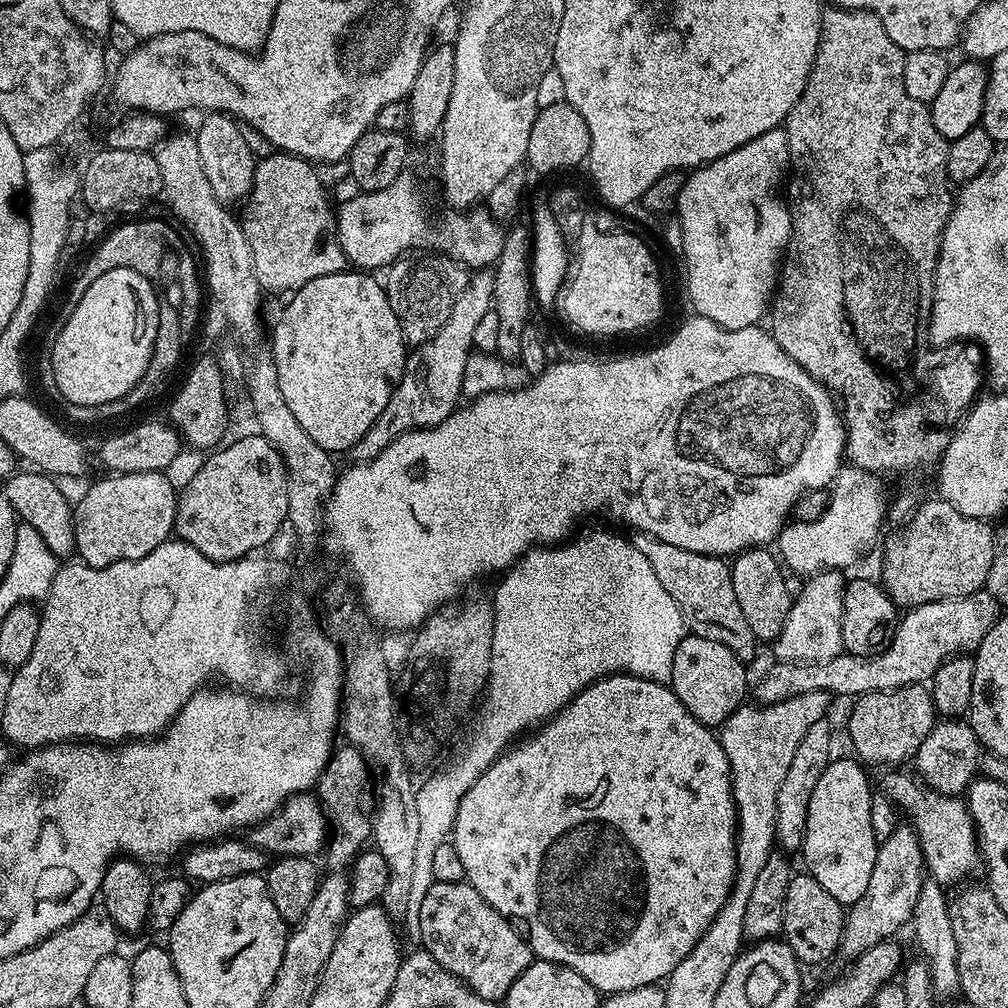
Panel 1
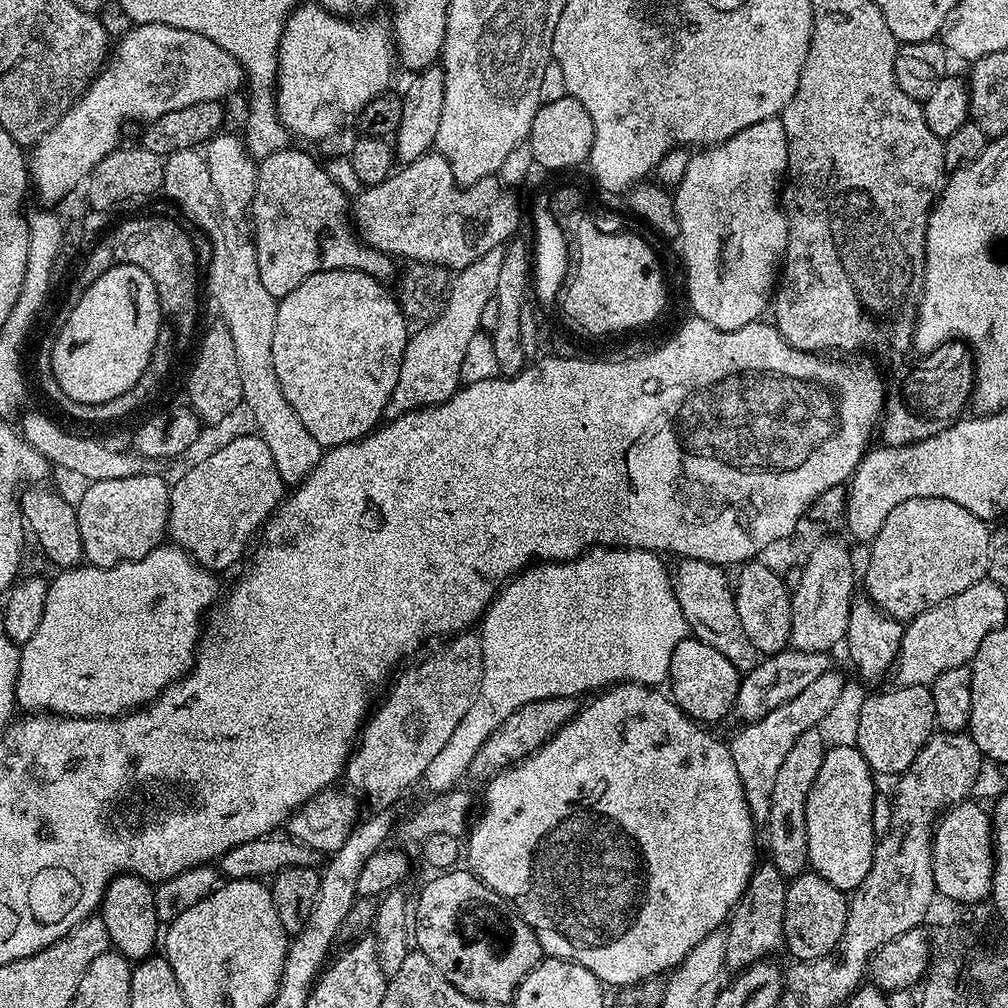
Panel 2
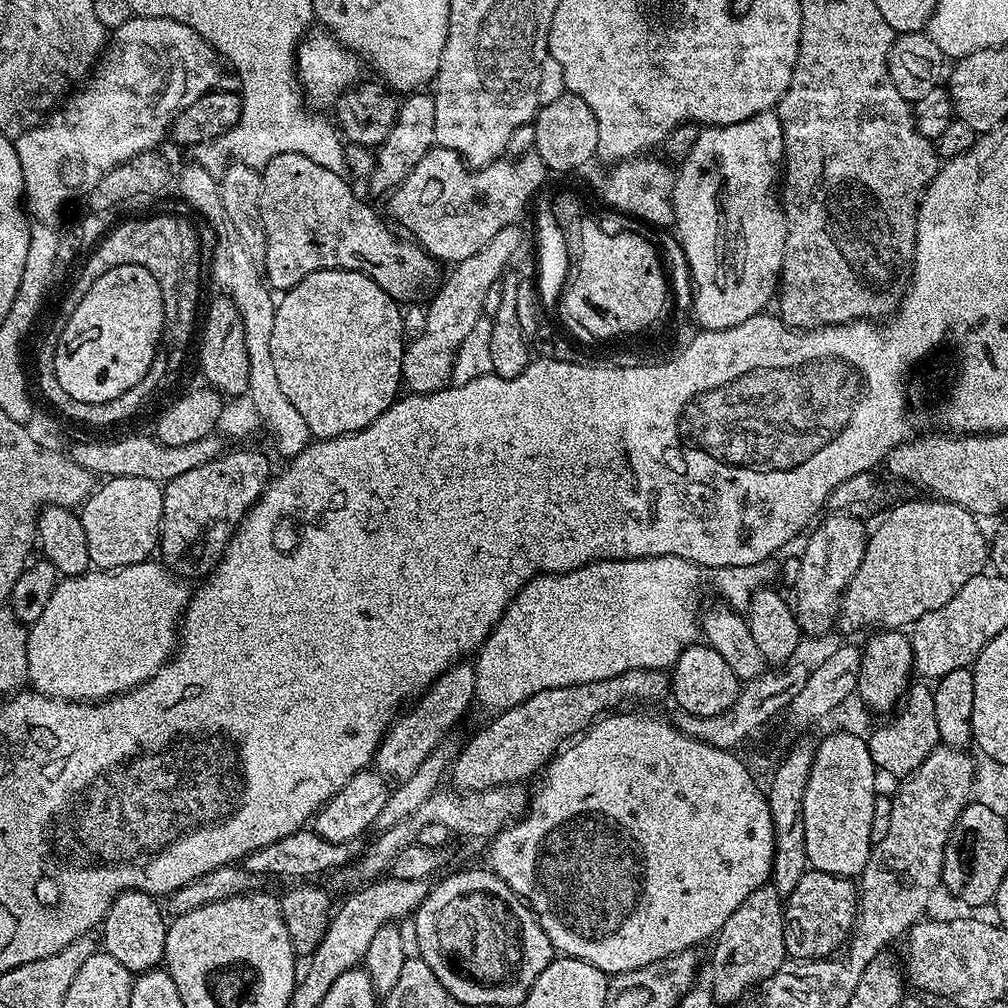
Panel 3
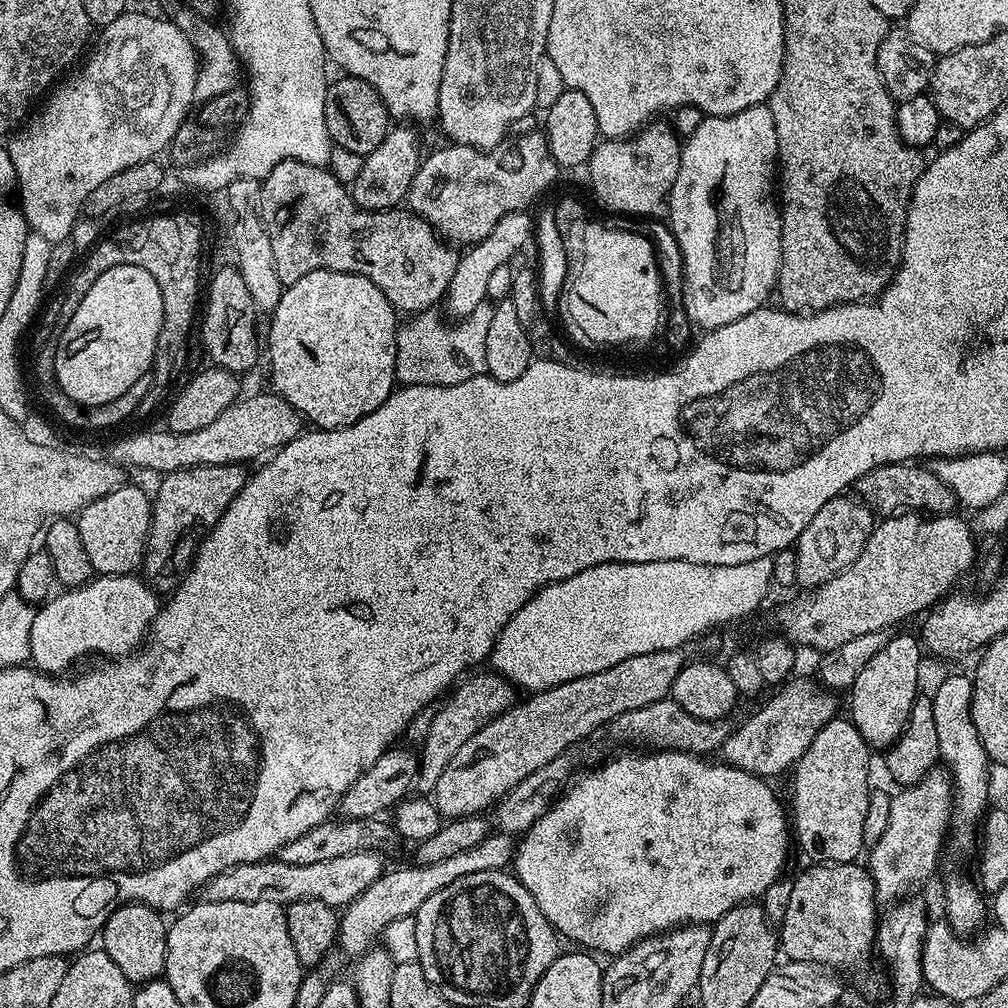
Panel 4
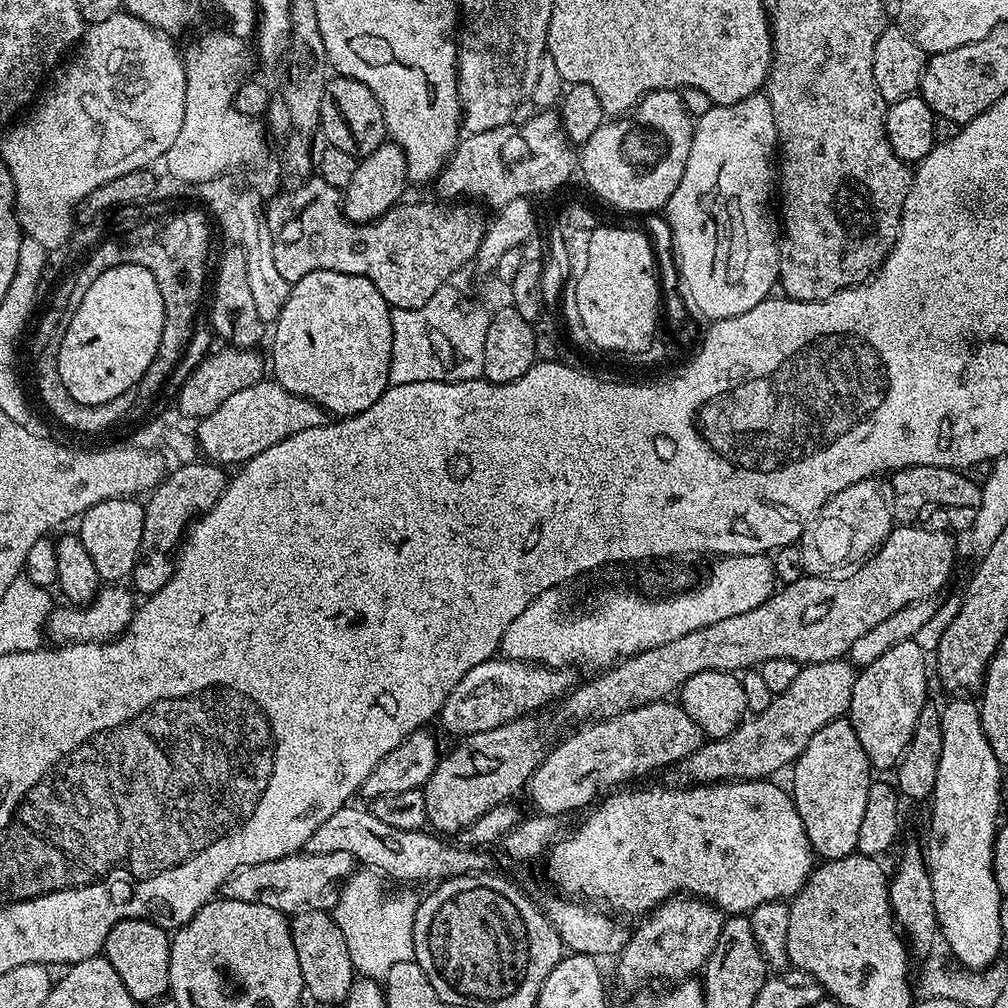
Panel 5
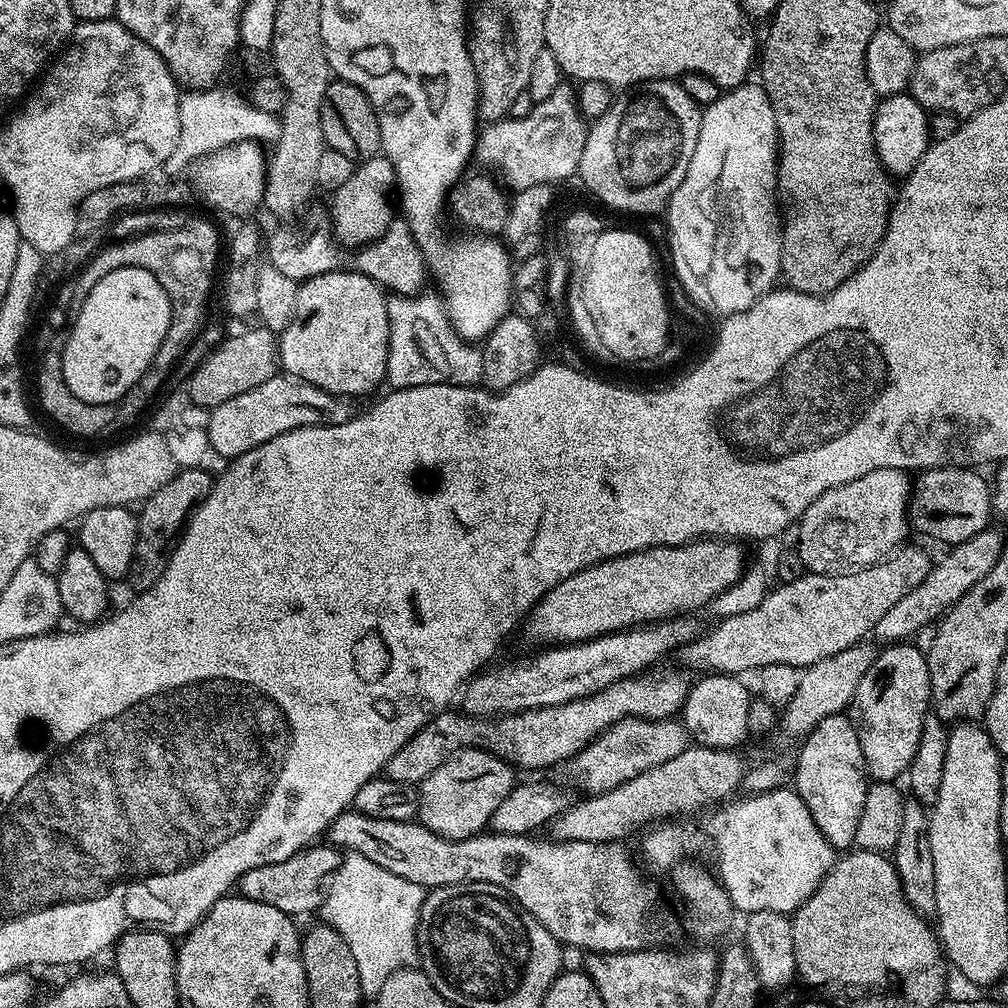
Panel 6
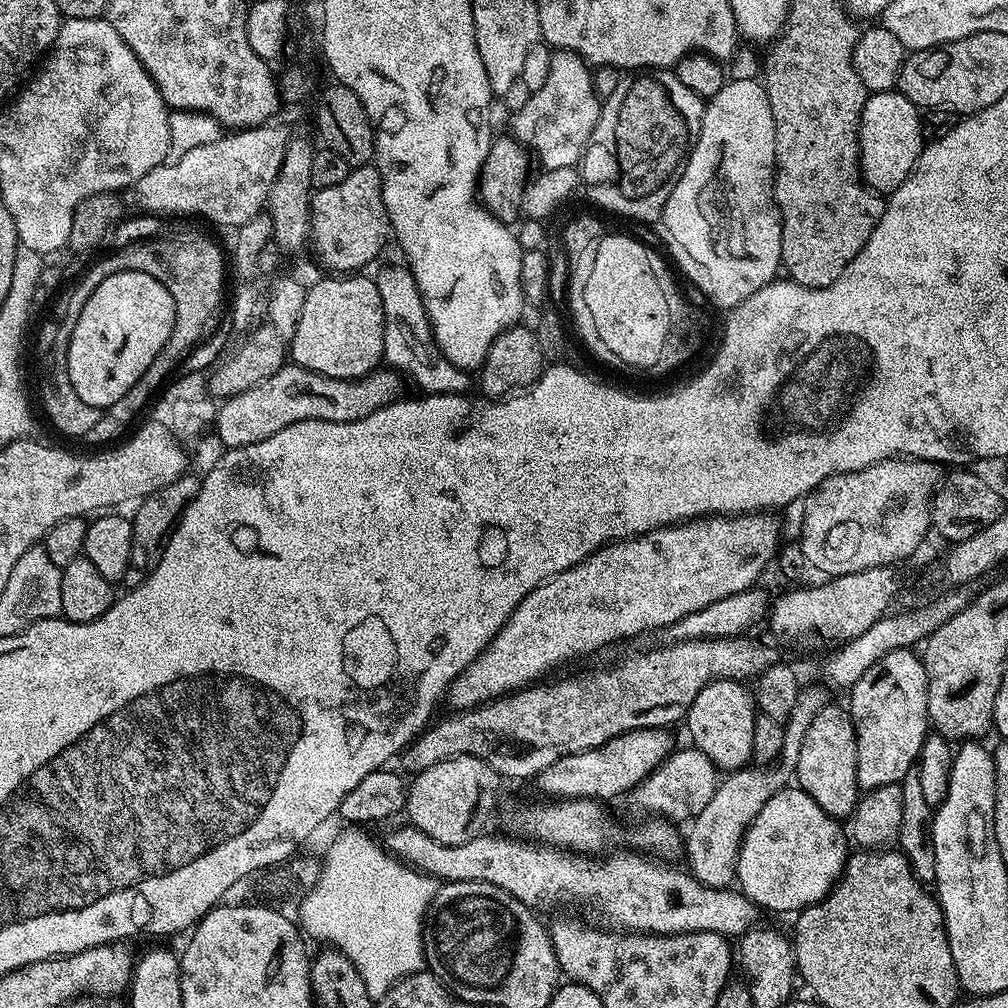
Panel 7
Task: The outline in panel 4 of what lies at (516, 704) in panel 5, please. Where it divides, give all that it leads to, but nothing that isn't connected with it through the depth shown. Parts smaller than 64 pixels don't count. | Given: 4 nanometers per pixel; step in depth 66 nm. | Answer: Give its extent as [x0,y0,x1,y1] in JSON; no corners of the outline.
[414,670,517,794]

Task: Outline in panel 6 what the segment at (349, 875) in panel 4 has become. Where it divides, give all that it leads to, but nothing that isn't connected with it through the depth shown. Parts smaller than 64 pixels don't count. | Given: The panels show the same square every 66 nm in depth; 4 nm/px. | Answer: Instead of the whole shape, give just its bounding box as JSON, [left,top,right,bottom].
[238,847,342,914]

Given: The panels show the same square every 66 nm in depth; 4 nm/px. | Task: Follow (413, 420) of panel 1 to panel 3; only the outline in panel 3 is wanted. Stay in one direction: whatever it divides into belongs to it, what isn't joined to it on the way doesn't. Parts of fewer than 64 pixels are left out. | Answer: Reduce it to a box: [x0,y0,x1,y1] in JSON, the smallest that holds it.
[402,226,520,394]

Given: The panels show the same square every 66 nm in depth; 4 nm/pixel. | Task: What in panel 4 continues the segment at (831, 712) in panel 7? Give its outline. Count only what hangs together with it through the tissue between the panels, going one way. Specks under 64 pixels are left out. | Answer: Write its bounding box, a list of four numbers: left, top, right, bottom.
[792,719,868,864]

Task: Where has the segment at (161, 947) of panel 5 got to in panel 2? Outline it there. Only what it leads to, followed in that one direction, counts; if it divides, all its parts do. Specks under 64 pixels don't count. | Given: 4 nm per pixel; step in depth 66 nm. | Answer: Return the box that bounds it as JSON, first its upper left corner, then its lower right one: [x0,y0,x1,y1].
[98,872,162,962]

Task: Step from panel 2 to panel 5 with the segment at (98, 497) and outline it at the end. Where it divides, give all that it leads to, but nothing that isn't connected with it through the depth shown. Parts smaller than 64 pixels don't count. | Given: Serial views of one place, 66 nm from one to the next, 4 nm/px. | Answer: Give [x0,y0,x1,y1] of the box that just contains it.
[78,496,144,582]

